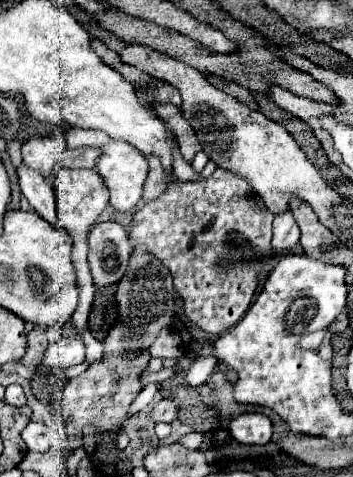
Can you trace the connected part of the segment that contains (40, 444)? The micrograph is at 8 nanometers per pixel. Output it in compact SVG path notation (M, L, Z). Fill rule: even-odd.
M30 421L28 427L22 431L22 441L26 443L28 451L36 453L46 453L48 451L48 437L46 437L46 425Z

